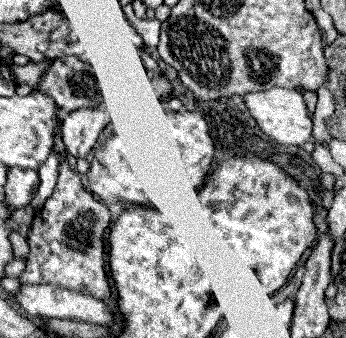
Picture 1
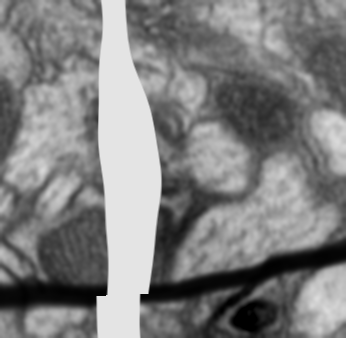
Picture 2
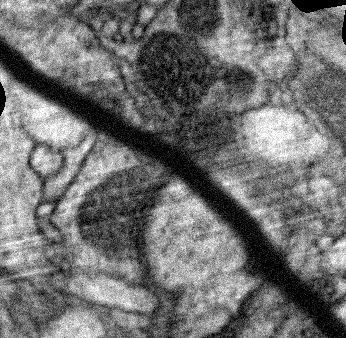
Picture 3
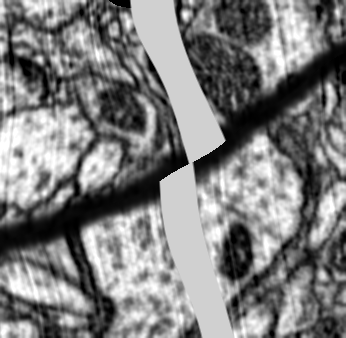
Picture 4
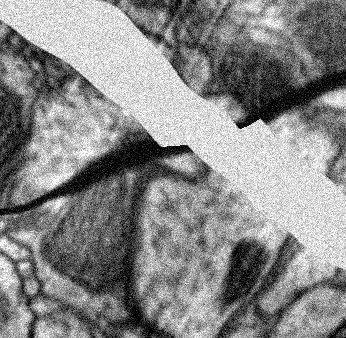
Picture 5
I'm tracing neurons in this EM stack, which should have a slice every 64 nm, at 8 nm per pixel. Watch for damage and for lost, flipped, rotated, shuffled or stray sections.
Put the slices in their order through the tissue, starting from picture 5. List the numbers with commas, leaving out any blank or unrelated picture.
5, 2, 3, 4, 1

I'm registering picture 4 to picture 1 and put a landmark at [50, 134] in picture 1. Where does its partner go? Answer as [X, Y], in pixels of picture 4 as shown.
[63, 160]

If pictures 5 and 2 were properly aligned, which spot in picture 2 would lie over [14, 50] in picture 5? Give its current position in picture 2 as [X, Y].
[12, 24]

